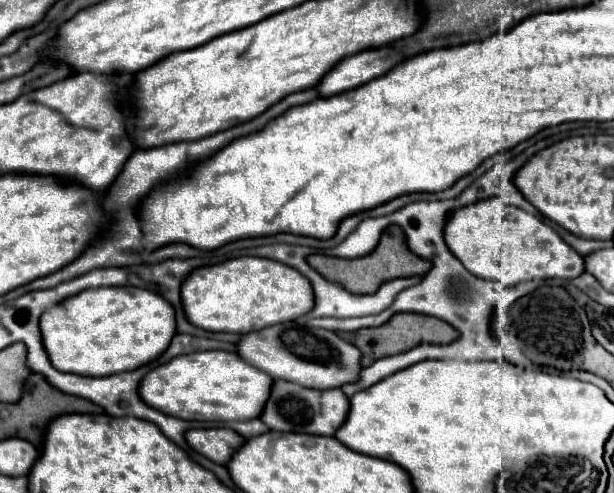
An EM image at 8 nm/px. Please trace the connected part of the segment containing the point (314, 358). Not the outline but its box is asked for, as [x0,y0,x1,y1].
[237,323,361,389]

